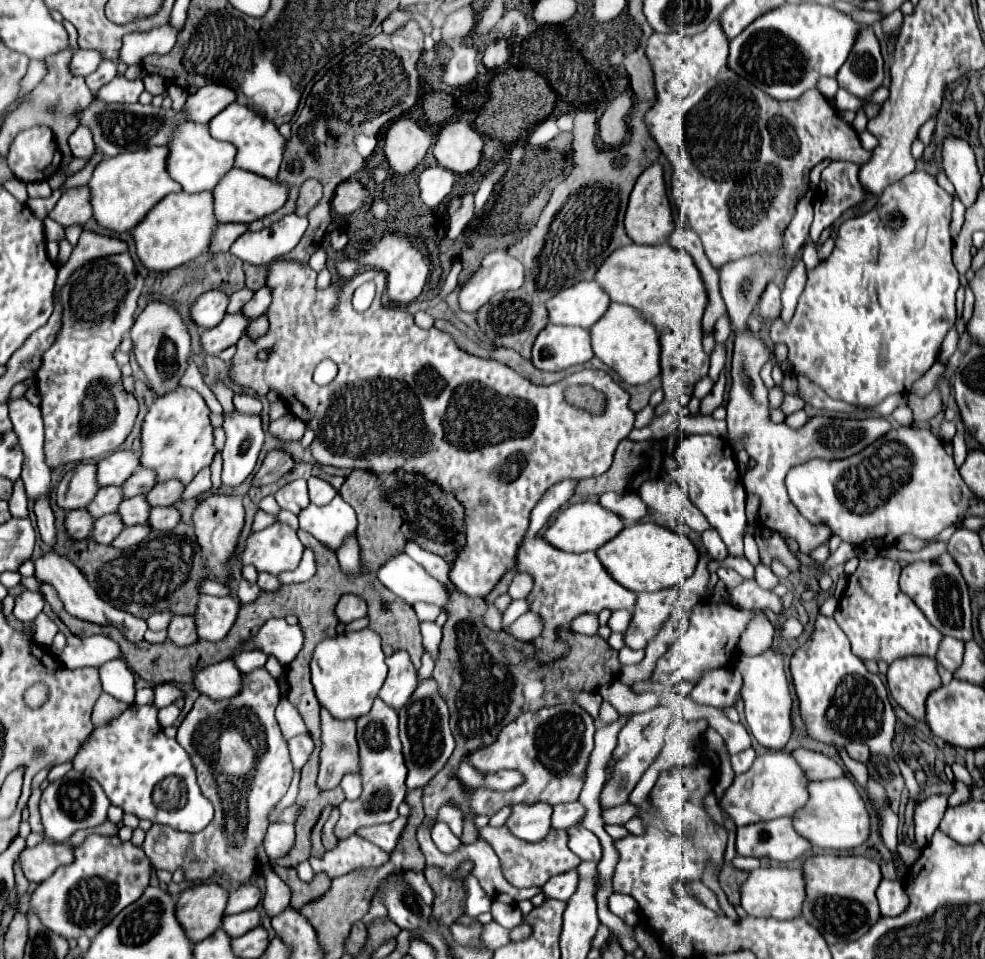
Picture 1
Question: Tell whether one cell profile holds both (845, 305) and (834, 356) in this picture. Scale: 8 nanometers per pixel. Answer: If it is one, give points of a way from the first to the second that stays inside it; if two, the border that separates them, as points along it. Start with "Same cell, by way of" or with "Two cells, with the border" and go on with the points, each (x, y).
Same cell, by way of (841, 333)

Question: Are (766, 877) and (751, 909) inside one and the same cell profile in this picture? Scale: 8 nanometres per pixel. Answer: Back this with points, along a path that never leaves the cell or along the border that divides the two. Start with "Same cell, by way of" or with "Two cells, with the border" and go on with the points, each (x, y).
Same cell, by way of (755, 893)

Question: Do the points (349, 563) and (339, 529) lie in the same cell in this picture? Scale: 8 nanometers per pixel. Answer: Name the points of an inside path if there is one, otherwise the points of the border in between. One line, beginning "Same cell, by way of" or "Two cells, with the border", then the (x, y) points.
Two cells, with the border (336, 553), (341, 549), (341, 546), (344, 544), (344, 541), (348, 539), (348, 537), (356, 537)

